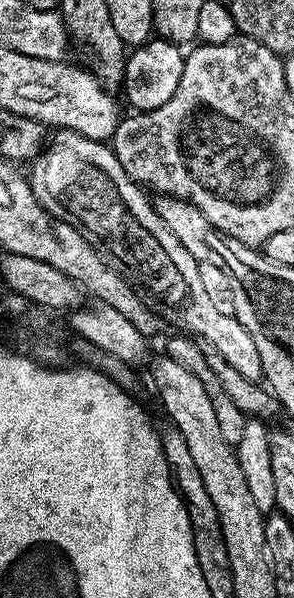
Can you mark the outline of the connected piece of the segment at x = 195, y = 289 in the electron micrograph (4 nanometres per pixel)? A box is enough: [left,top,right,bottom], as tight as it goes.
[29,131,263,382]

